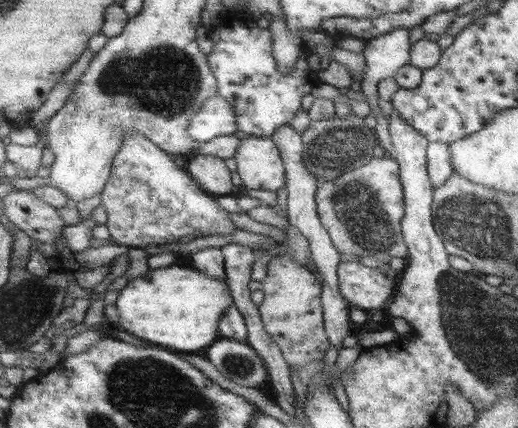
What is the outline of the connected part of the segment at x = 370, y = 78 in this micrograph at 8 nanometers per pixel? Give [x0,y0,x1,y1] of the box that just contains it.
[361,28,409,152]

